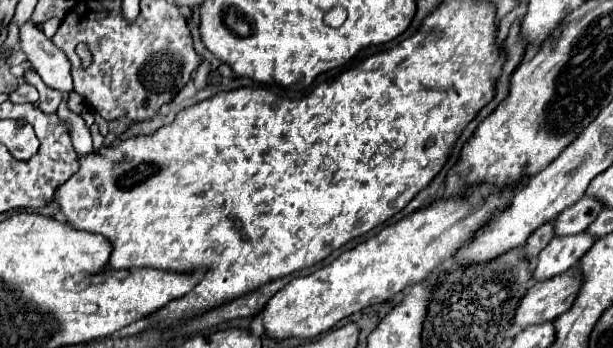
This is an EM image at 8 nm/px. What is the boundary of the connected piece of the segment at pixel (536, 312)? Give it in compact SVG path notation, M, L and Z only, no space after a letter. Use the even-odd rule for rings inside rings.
M573 268L551 280L537 282L521 298L521 304L513 316L513 324L519 328L529 328L555 320L571 308L579 286L581 280Z

